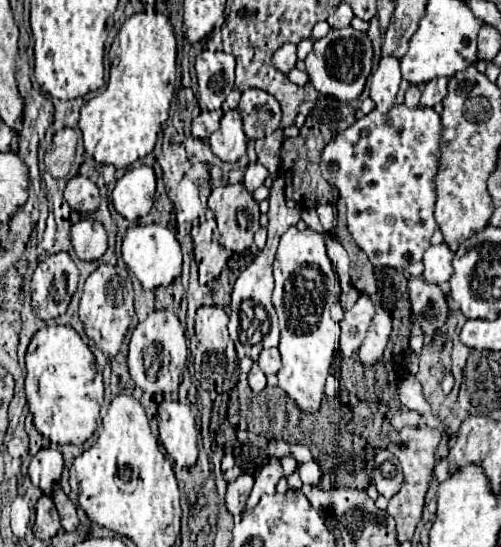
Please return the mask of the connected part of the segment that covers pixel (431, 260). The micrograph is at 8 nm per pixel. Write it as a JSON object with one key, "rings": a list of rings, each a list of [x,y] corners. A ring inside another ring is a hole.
{"rings":[[[445,242],[431,246],[423,256],[423,264],[425,264],[423,278],[431,284],[447,282],[451,276],[451,256],[453,256],[453,252],[449,250],[449,246]]]}

